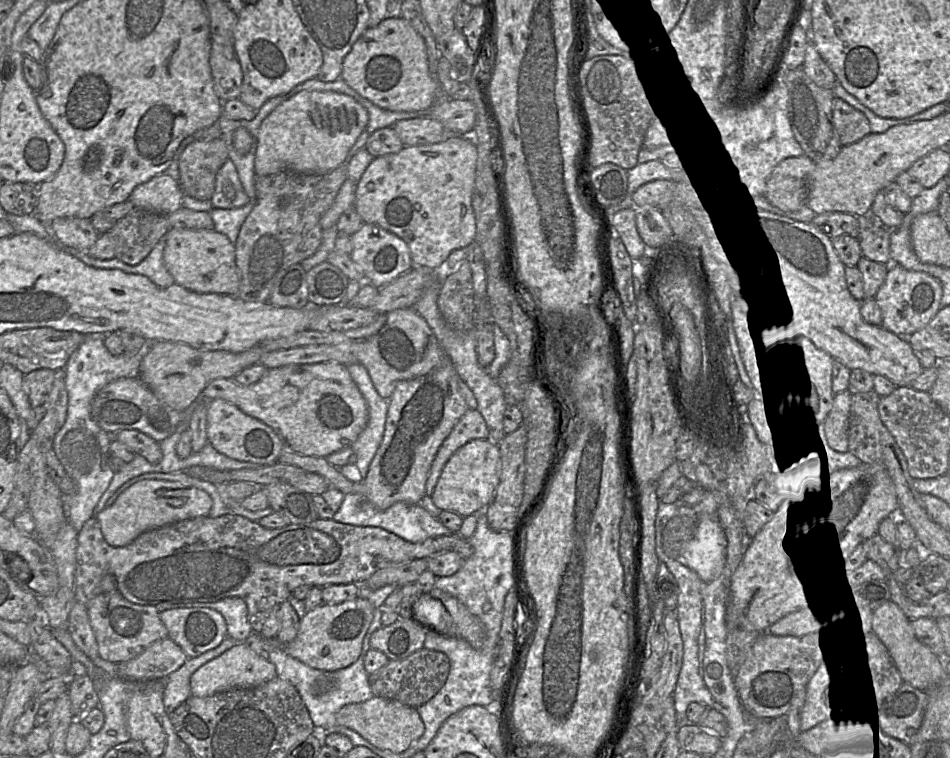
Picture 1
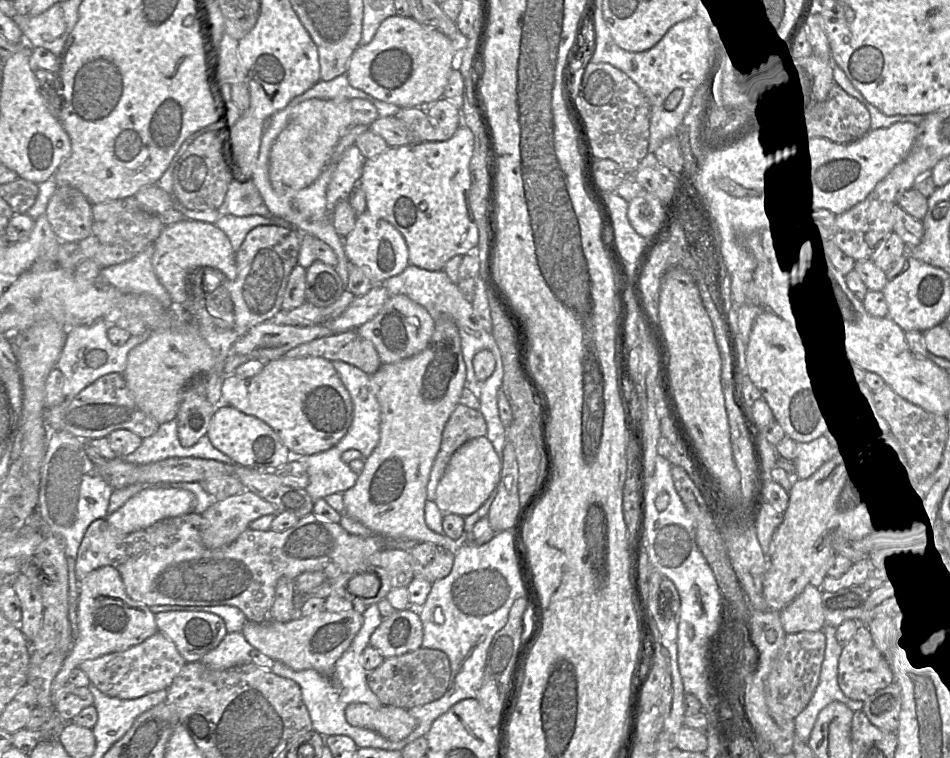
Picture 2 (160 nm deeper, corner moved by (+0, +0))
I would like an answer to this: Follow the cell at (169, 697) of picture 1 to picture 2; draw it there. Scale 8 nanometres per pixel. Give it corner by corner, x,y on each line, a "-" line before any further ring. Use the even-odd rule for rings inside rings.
241,632
227,633
221,643
200,661
210,669
226,669
251,663
253,649

